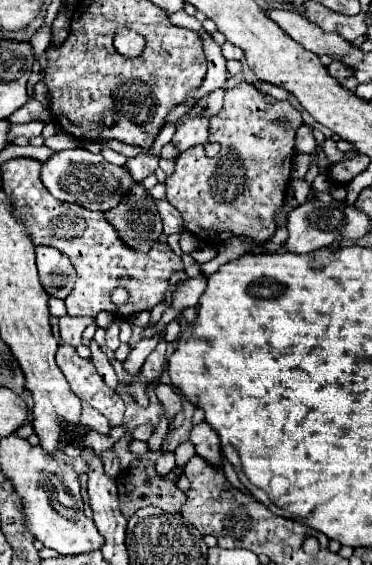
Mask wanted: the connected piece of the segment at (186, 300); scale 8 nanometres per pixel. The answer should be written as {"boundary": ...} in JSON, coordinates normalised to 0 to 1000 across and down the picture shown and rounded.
{"boundary":[[[551,488],[503,492],[497,499],[487,499],[487,503],[476,506],[476,513],[465,517],[465,535],[460,535],[460,542],[438,552],[433,566],[422,570],[422,588],[417,588],[417,591],[433,591],[433,588],[449,581],[449,573],[454,573],[460,566],[470,566],[497,545],[530,542],[535,524],[546,520],[546,513],[551,513],[551,506],[556,506],[551,496],[556,496]]]}

